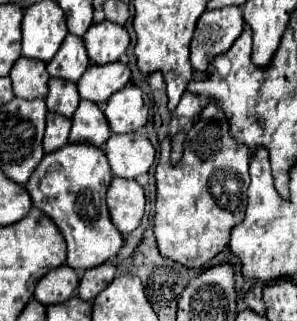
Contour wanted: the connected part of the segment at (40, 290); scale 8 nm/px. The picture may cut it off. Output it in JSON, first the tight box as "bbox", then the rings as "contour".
{"bbox":[34,265,80,305],"contour":[[[62,265],[62,267],[56,267],[52,269],[50,273],[46,273],[36,289],[34,289],[34,297],[42,303],[42,305],[52,305],[52,303],[62,303],[62,301],[68,301],[76,287],[80,283],[80,275],[78,271],[74,271],[72,267],[68,265]]]}

